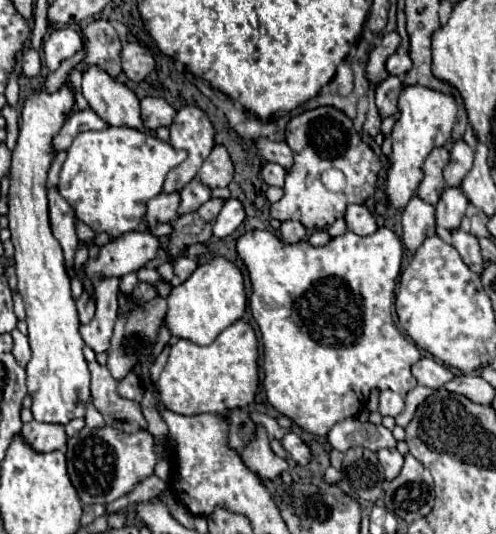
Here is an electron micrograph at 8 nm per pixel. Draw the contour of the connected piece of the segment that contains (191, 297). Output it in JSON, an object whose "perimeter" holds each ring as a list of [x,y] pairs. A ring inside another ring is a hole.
{"perimeter":[[[213,255],[211,259],[201,263],[183,285],[173,287],[167,303],[167,327],[171,335],[189,339],[197,345],[209,345],[223,329],[233,325],[245,313],[247,293],[243,285],[243,275],[239,267],[229,259],[225,259],[223,255]]]}

